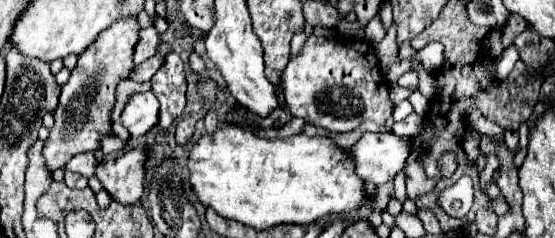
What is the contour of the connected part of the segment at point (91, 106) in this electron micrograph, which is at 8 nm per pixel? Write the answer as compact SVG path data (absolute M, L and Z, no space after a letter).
M126 17L116 21L82 57L78 57L76 69L70 73L68 83L62 87L58 107L54 111L54 127L44 143L44 159L50 171L62 169L76 153L100 149L104 135L112 135L110 113L116 103L116 87L120 81L128 79L134 71L134 47L138 43L138 23L136 17Z

